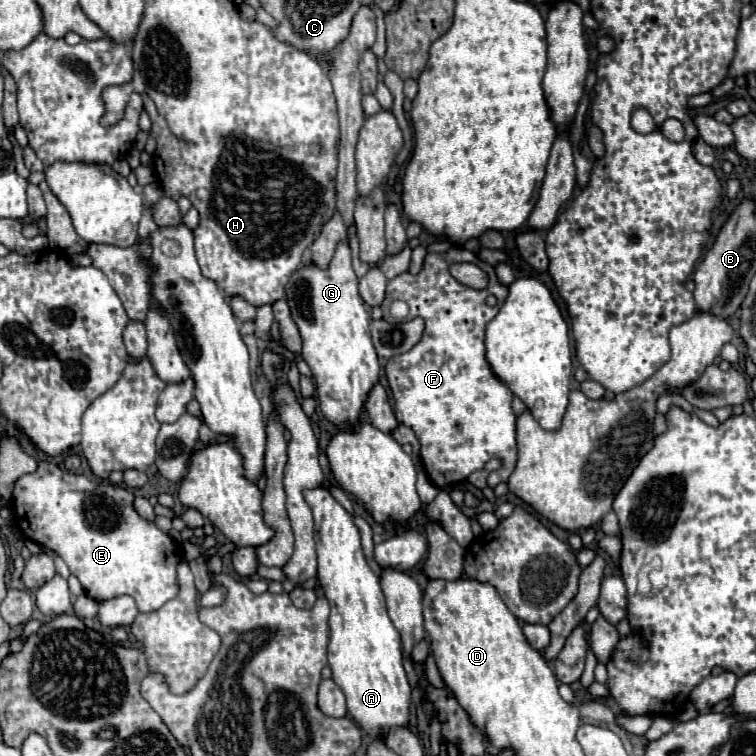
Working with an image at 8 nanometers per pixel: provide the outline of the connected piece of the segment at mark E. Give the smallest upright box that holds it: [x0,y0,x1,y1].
[12,462,182,612]

